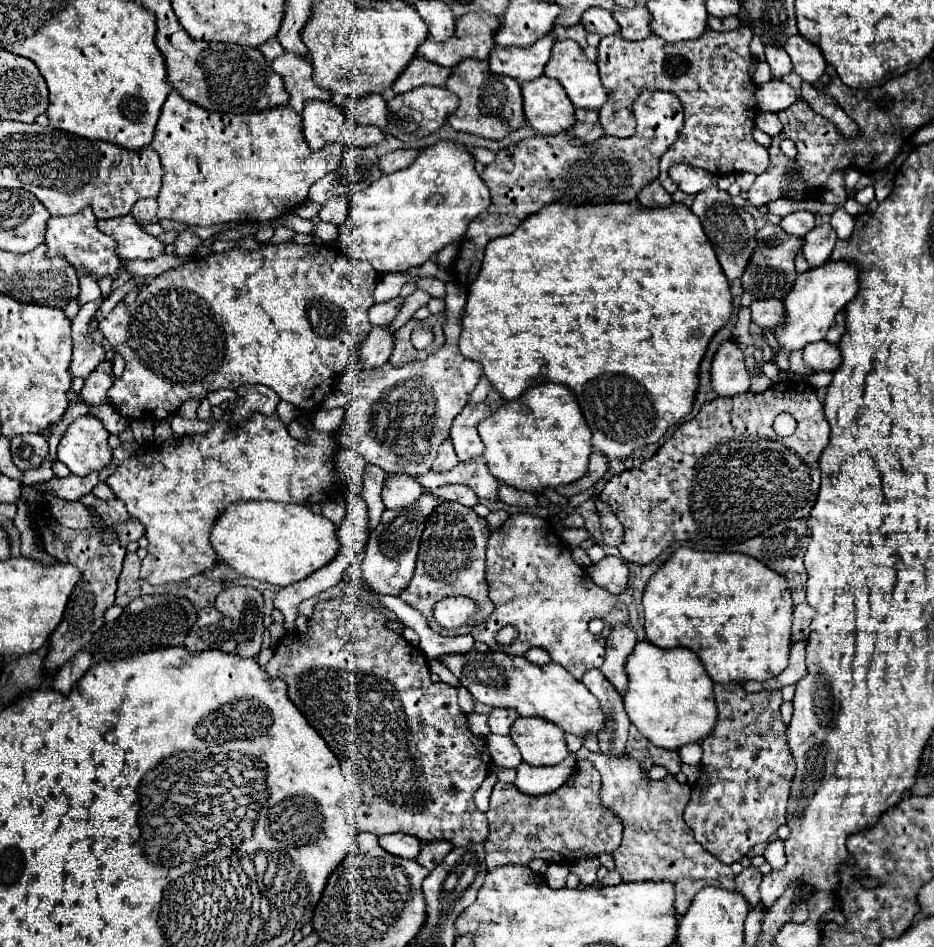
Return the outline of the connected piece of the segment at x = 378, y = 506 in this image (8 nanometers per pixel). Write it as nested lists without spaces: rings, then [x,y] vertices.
[[[366,464],[362,496],[364,496],[364,500],[368,504],[368,510],[370,510],[370,528],[376,528],[376,522],[380,522],[380,514],[384,512],[384,504],[380,500],[384,476],[386,474],[380,468],[376,468],[374,464]]]

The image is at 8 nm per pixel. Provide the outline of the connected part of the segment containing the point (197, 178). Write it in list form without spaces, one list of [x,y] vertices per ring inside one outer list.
[[[172,90],[162,106],[156,138],[150,146],[162,162],[162,188],[158,194],[158,218],[176,220],[188,226],[214,226],[228,222],[262,222],[292,212],[308,200],[310,186],[340,166],[342,146],[328,144],[312,152],[302,134],[300,116],[282,106],[254,114],[218,114],[198,108]]]

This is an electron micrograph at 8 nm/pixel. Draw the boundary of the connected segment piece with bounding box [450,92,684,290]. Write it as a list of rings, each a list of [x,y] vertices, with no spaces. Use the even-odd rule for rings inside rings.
[[[642,92],[633,104],[633,114],[637,127],[632,138],[600,138],[584,146],[584,142],[568,130],[558,136],[534,136],[498,150],[494,162],[480,174],[490,190],[492,202],[488,210],[478,214],[468,226],[460,244],[460,254],[450,268],[454,284],[468,290],[480,272],[486,242],[496,236],[512,234],[518,222],[552,202],[572,206],[634,202],[640,190],[658,178],[658,162],[678,138],[684,114],[680,100],[668,92]]]

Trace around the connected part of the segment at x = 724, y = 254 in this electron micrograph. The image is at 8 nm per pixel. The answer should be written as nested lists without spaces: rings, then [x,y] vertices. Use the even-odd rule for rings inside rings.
[[[716,186],[696,194],[696,200],[692,204],[692,212],[700,218],[704,232],[710,238],[710,242],[716,250],[716,256],[720,260],[720,266],[722,266],[724,274],[728,276],[728,280],[730,282],[738,280],[744,274],[744,268],[746,268],[746,264],[754,252],[754,246],[756,246],[756,240],[754,240],[756,222],[754,222],[752,214],[746,212],[744,208],[734,206],[732,196],[726,190],[720,190]]]

